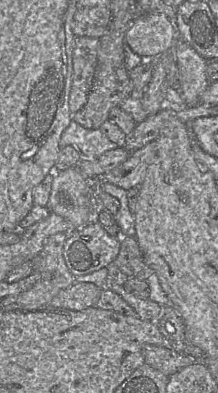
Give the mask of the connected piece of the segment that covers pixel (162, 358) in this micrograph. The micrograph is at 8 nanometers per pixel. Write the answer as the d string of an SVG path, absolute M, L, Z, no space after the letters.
M153 344L144 345L143 356L146 364L168 377L196 361L191 356L178 353L171 347L161 347Z

